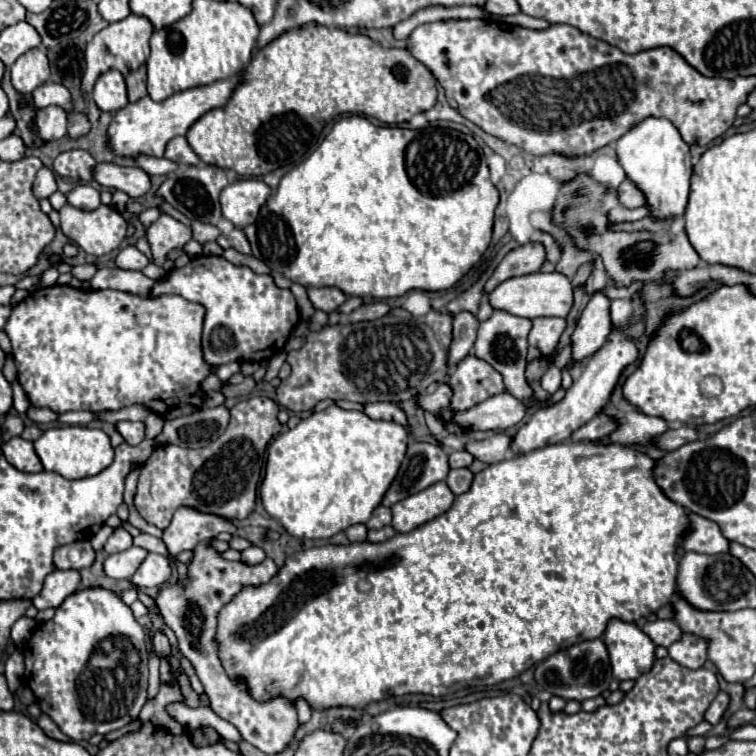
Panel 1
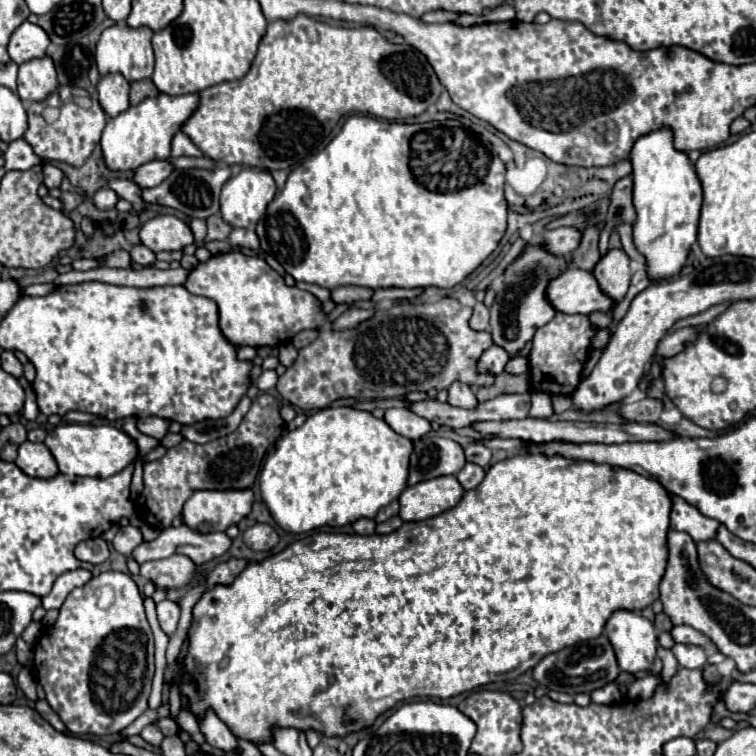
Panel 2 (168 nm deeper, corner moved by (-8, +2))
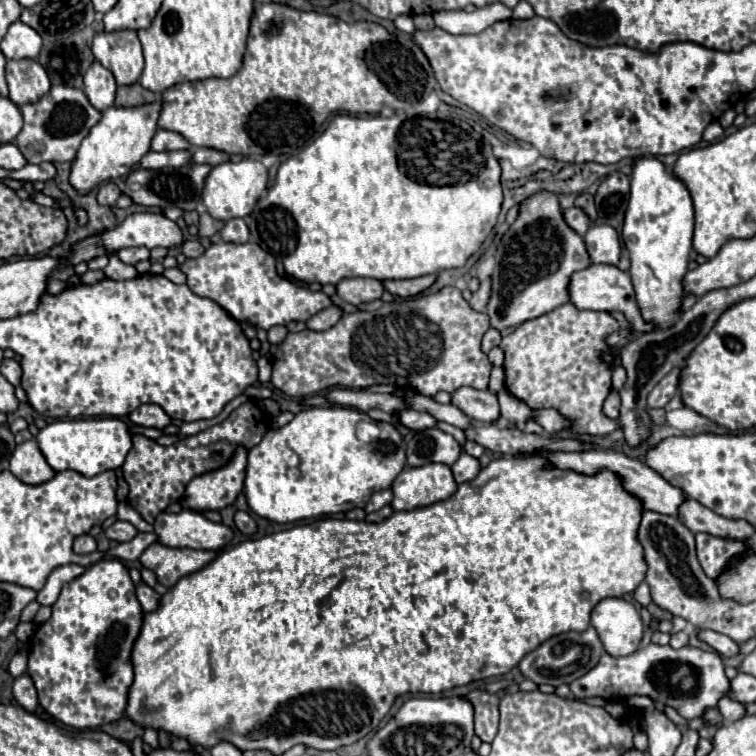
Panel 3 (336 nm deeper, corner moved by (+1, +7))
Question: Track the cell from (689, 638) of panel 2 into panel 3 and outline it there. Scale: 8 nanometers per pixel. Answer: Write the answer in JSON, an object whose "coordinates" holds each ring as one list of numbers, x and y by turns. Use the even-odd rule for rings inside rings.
{"coordinates":[[699,630,699,638,701,638,703,642,707,642,709,646,713,646,721,656,727,656,727,658,737,656,739,650,741,650,741,646,739,646,735,640,731,640,731,638,725,636,725,634,713,632,713,630]]}

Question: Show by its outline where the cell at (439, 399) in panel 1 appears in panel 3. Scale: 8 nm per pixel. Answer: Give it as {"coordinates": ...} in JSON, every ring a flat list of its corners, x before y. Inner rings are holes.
{"coordinates":[[459,388,451,394,451,404,455,404,465,416,481,424,497,424,499,420,499,402,497,396,489,390]]}

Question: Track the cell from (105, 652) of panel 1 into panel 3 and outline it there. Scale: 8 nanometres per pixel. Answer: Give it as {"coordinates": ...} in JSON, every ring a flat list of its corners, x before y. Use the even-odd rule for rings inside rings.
{"coordinates":[[111,558,111,560,99,560,97,564,91,564,87,568,85,574,81,574,77,580,65,584,65,588,61,590,61,596,59,600,53,604,53,614,51,618,41,624,35,632,35,636,31,638,31,646,29,646,29,674,31,678,35,680,35,686,37,686,37,692,39,692,39,704,45,708,47,714,51,714,55,720,63,722,65,726,71,726,71,728,77,728,77,730,91,730,91,728,101,728,103,724,111,724,115,720,119,720,123,716,123,710,125,710,125,704,127,704,127,690,129,690,129,684,133,682,133,666,131,666,131,650,133,650,133,642,135,638,139,636,139,630,141,630,141,622,143,622,143,610,141,610,141,604,135,596,135,584,133,580,129,578,129,572,127,568,117,560,117,558]]}

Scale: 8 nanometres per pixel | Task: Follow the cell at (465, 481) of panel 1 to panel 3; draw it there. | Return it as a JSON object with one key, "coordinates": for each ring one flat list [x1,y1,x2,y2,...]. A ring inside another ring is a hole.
{"coordinates":[[461,452,459,460,451,466,451,470,453,470,455,482,457,482,457,484,463,484,463,482,473,480,473,478,479,474,481,464,479,464,479,460,477,460,477,458,469,456,467,452]]}

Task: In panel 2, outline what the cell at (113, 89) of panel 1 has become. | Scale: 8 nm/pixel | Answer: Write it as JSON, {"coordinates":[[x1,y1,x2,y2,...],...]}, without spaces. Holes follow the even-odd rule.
{"coordinates":[[112,73,98,81,98,99,102,109,110,117,116,117,118,113,130,107,128,91,130,91,130,83,126,81,126,77,122,77,122,73]]}

